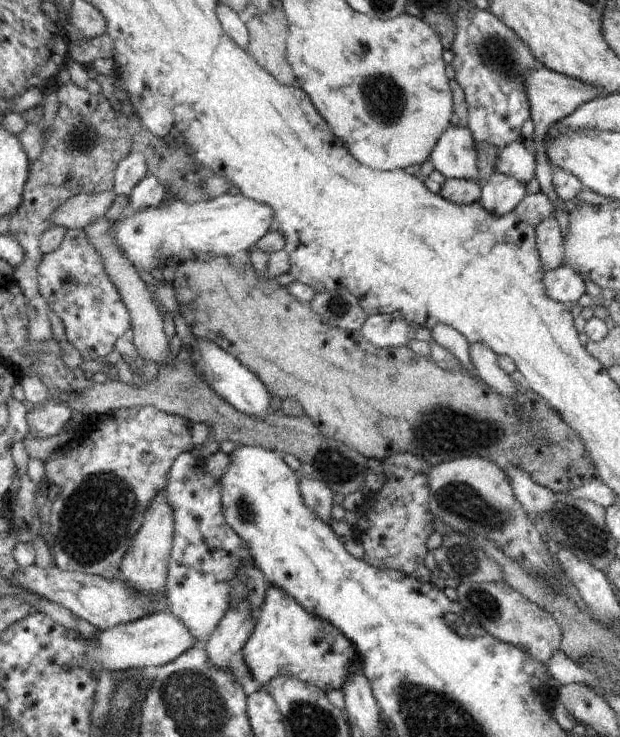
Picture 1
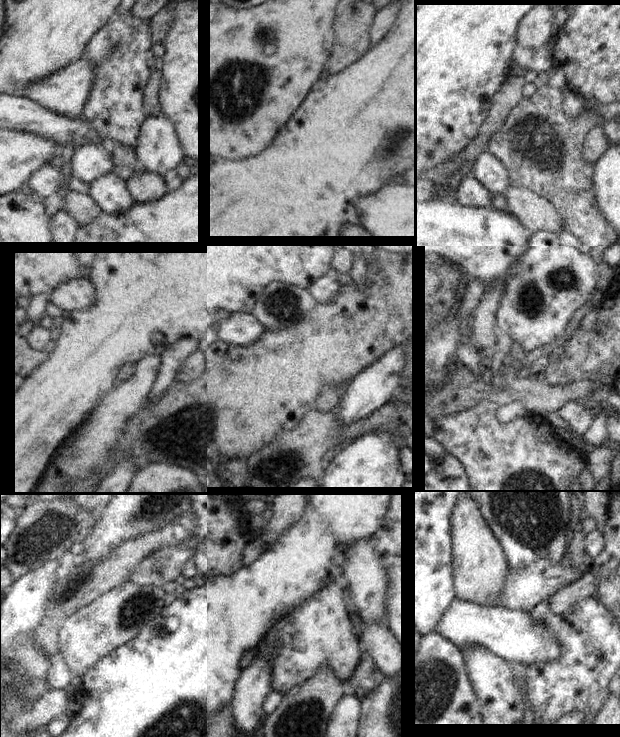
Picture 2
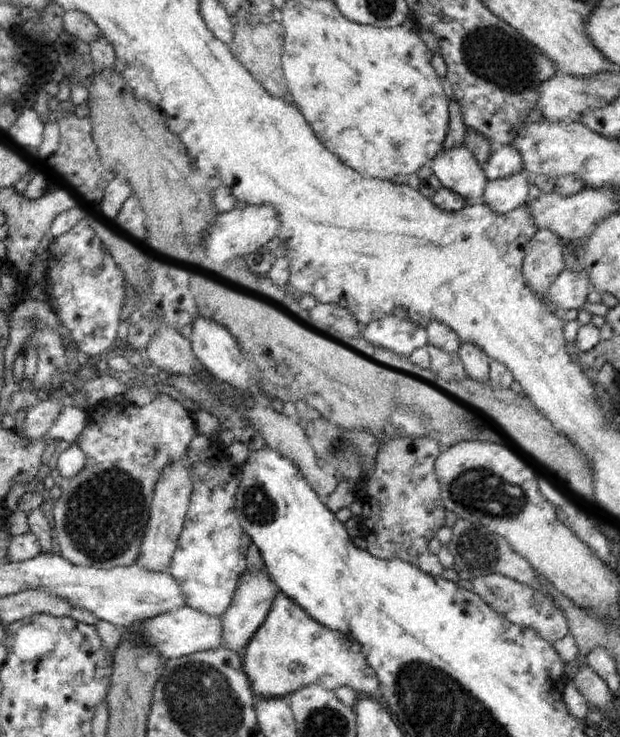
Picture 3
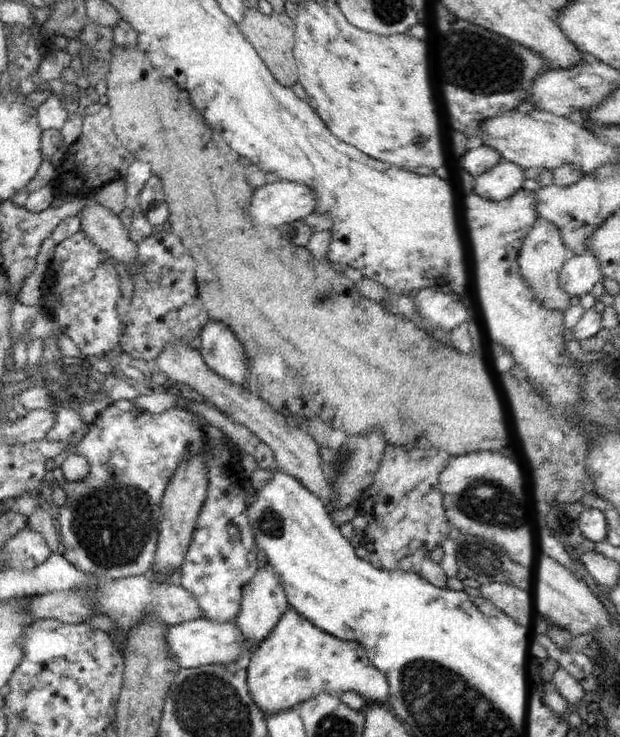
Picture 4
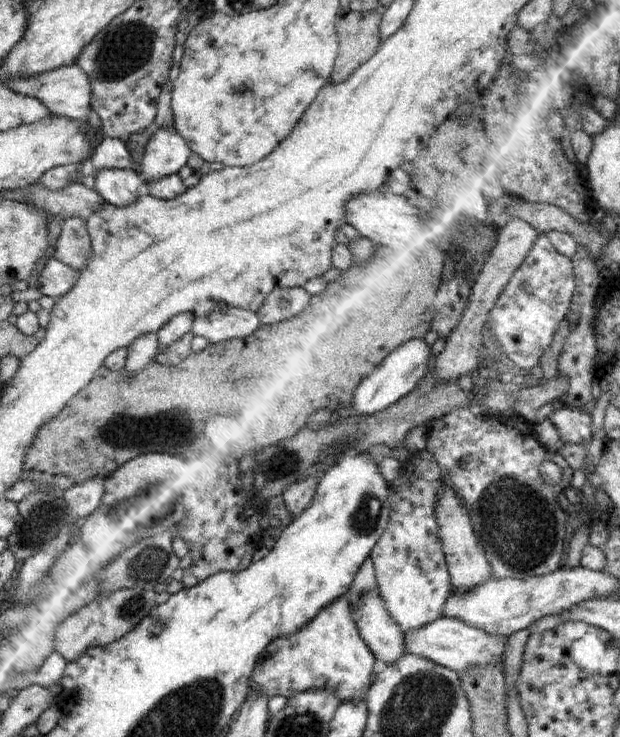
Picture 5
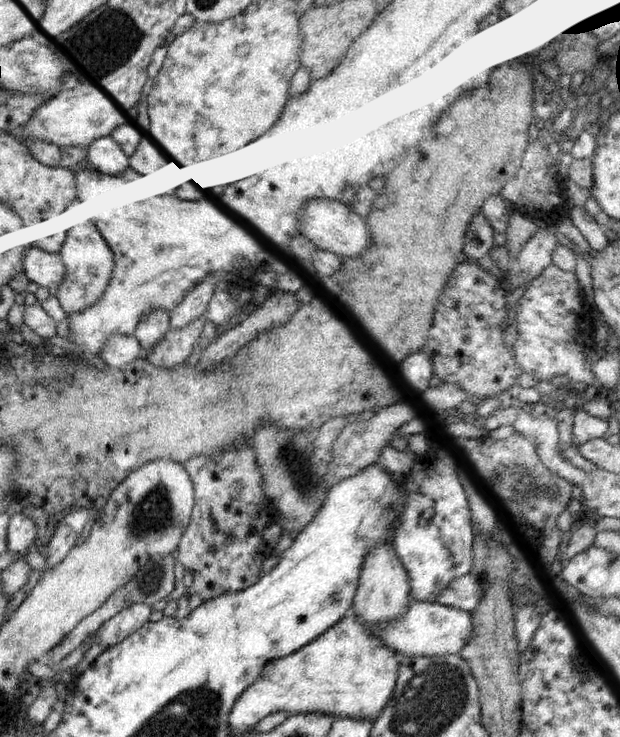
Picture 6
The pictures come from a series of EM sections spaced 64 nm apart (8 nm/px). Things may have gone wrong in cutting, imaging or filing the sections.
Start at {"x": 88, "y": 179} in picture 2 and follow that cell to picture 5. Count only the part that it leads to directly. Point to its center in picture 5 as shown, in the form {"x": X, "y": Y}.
{"x": 110, "y": 154}

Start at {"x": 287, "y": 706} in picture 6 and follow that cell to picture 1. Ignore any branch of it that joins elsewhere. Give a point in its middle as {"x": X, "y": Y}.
{"x": 287, "y": 640}

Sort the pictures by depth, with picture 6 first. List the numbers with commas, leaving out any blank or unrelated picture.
6, 4, 3, 5, 1, 2

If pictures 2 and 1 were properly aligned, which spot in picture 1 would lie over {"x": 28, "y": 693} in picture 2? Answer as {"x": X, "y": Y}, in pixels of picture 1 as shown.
{"x": 592, "y": 689}

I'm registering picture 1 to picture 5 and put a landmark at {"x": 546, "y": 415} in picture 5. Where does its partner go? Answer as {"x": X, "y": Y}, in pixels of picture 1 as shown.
{"x": 69, "y": 411}

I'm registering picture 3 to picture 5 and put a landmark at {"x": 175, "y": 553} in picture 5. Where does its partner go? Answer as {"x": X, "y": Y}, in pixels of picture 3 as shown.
{"x": 447, "y": 538}

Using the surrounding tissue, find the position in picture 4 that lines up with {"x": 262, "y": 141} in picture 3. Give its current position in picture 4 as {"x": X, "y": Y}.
{"x": 279, "y": 126}

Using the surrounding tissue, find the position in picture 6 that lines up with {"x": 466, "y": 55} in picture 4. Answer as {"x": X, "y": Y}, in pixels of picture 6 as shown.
{"x": 107, "y": 39}

